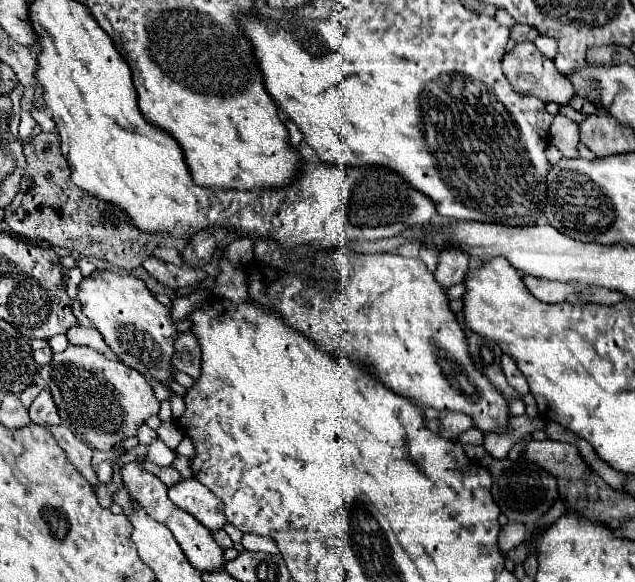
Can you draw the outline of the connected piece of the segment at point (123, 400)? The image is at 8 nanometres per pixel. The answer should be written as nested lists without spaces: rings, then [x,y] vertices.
[[[67,346],[67,350],[53,354],[53,360],[45,364],[39,370],[39,374],[47,382],[53,394],[63,424],[71,426],[75,434],[79,434],[91,448],[97,450],[111,450],[115,444],[123,442],[125,438],[135,436],[139,424],[143,424],[145,418],[159,412],[159,400],[153,396],[153,388],[149,386],[143,374],[121,364],[119,360],[107,360],[103,354],[87,346]]]

